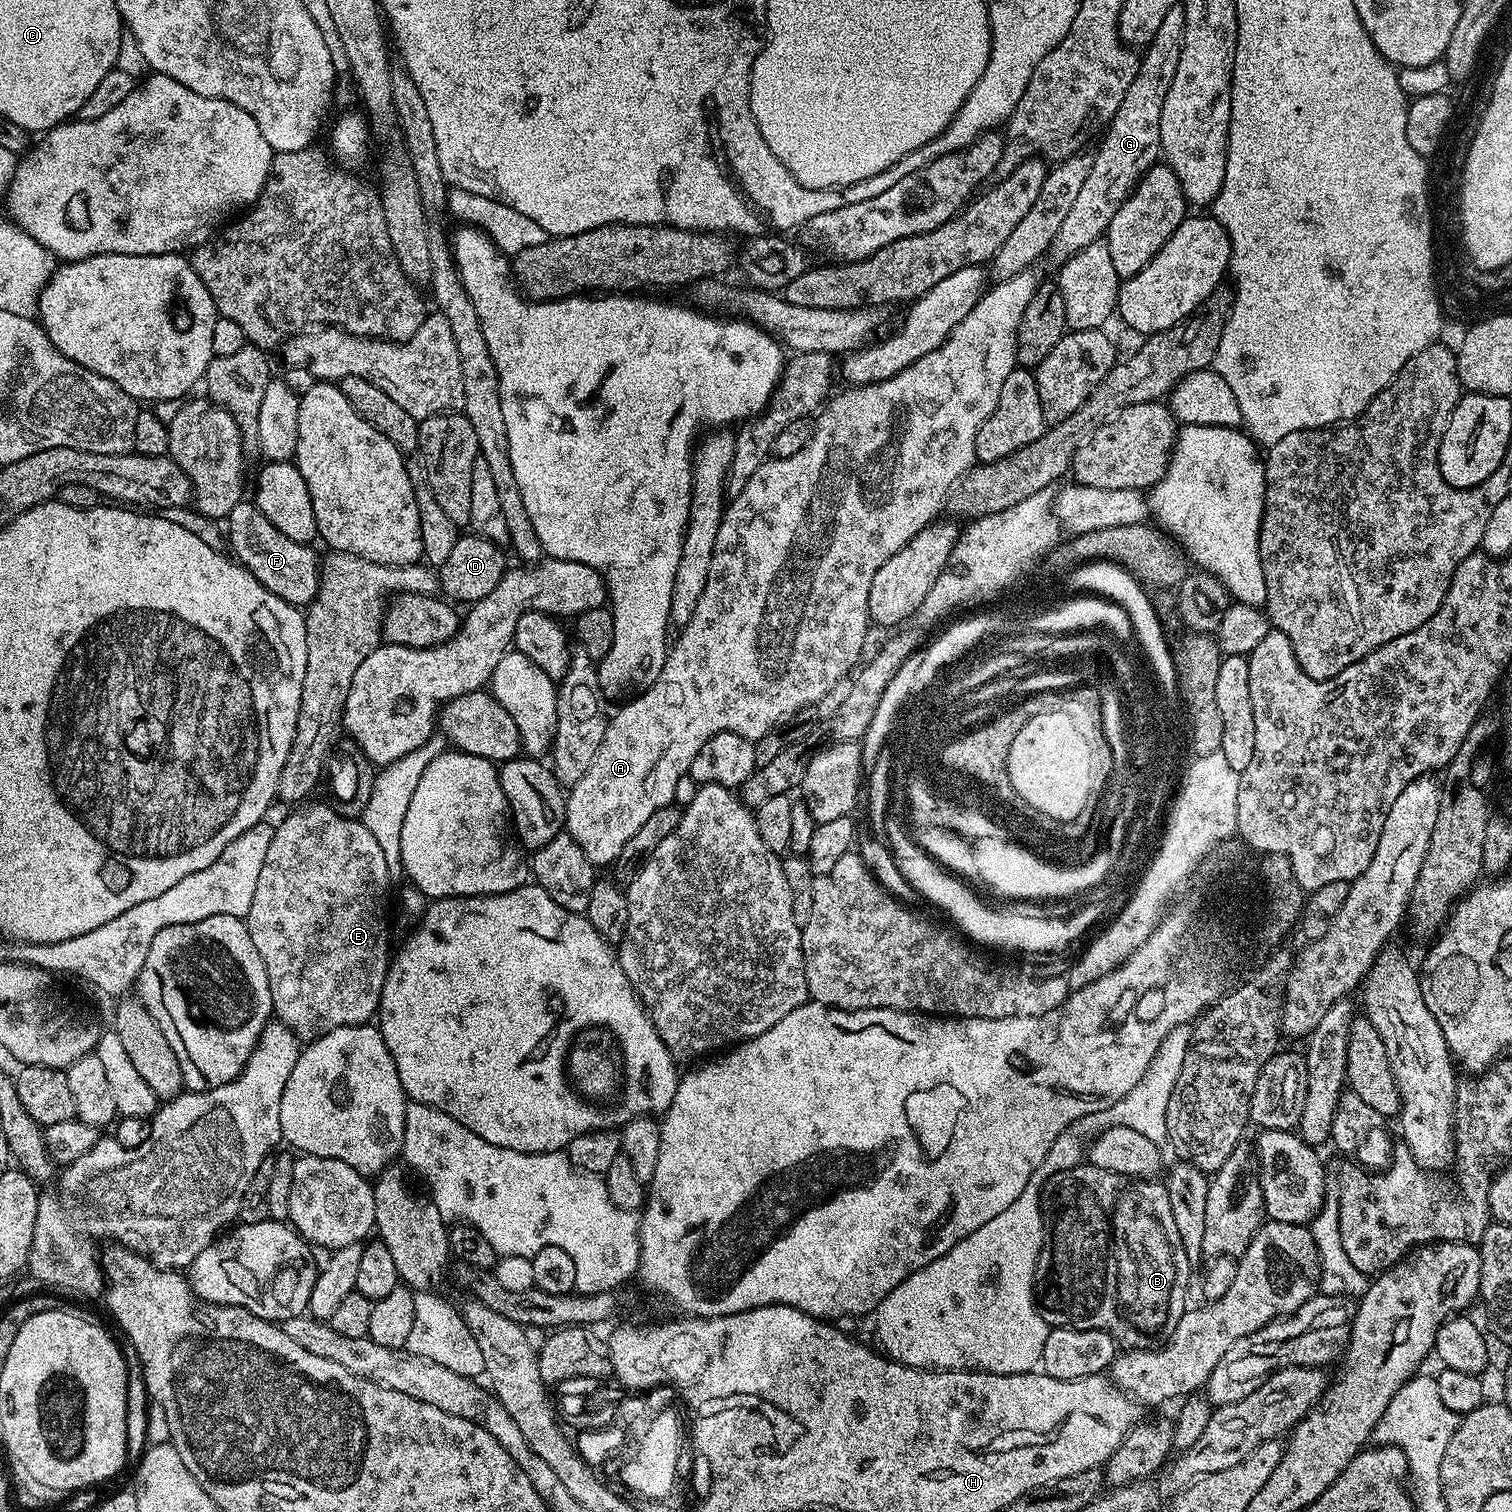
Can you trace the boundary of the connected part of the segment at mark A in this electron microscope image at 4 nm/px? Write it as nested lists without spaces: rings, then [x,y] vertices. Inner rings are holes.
[[[1032,270],[1019,272],[1018,274],[1014,274],[1014,278],[999,280],[996,283],[993,283],[991,287],[985,291],[984,295],[980,297],[980,301],[974,306],[974,310],[970,310],[970,314],[966,314],[966,318],[962,318],[962,322],[958,322],[958,326],[954,326],[954,330],[946,338],[946,342],[942,342],[942,346],[938,350],[930,350],[930,354],[922,354],[922,358],[918,358],[918,362],[906,366],[906,370],[894,374],[894,378],[886,378],[882,382],[874,382],[873,384],[848,386],[845,387],[845,392],[838,393],[839,391],[837,391],[835,395],[827,401],[823,411],[815,417],[814,434],[810,438],[810,442],[806,446],[802,446],[802,450],[798,450],[798,454],[793,454],[791,458],[782,458],[781,460],[775,458],[768,459],[765,464],[758,466],[758,470],[754,470],[754,478],[750,478],[750,482],[746,482],[746,487],[742,489],[742,494],[731,497],[730,503],[724,509],[722,526],[718,526],[718,542],[714,542],[714,562],[710,562],[710,578],[706,578],[706,590],[702,590],[702,599],[698,602],[698,607],[694,612],[694,618],[692,618],[688,624],[683,625],[683,628],[679,631],[681,632],[680,637],[678,637],[677,640],[675,637],[674,643],[669,647],[668,657],[662,666],[662,674],[658,674],[654,686],[643,689],[643,691],[635,698],[629,699],[627,703],[620,706],[625,706],[625,708],[618,709],[616,716],[614,712],[614,715],[608,721],[608,729],[602,738],[602,746],[598,746],[598,754],[594,758],[594,762],[590,762],[590,770],[586,770],[586,774],[582,774],[582,778],[578,778],[578,782],[571,785],[570,791],[567,793],[564,806],[564,823],[566,825],[567,835],[572,836],[574,842],[578,842],[578,846],[582,846],[582,854],[586,854],[586,858],[593,866],[608,864],[611,860],[612,863],[619,861],[622,846],[626,846],[626,842],[630,842],[630,838],[634,838],[634,834],[638,834],[642,822],[646,822],[646,818],[650,818],[650,814],[654,814],[654,810],[669,807],[669,805],[673,803],[674,786],[678,786],[678,778],[688,775],[690,762],[694,762],[694,757],[698,755],[698,750],[702,750],[702,746],[706,746],[706,742],[710,742],[710,738],[714,738],[714,734],[729,732],[730,734],[738,734],[742,738],[746,738],[753,742],[758,741],[764,737],[770,729],[776,727],[777,724],[785,724],[785,722],[791,720],[796,713],[803,712],[816,706],[835,683],[845,679],[845,677],[861,663],[861,658],[859,656],[861,653],[861,645],[863,638],[866,635],[866,630],[870,625],[868,618],[868,611],[870,610],[870,582],[874,582],[874,574],[878,574],[878,570],[882,570],[882,562],[894,558],[894,554],[898,554],[898,550],[902,550],[902,546],[906,546],[906,542],[910,542],[910,538],[914,538],[914,534],[921,532],[927,524],[933,523],[933,521],[939,517],[936,516],[939,512],[943,513],[945,511],[948,503],[948,495],[952,492],[953,484],[955,484],[960,477],[967,474],[977,463],[976,451],[974,450],[974,438],[978,434],[982,422],[986,422],[986,418],[990,418],[994,406],[998,406],[998,394],[1002,394],[1002,382],[1006,382],[1007,376],[1018,367],[1016,362],[1016,335],[1018,334],[1018,326],[1022,319],[1022,314],[1025,313],[1026,306],[1029,305],[1030,298],[1034,296],[1038,285],[1038,278],[1036,278],[1033,272],[1034,271]]]

